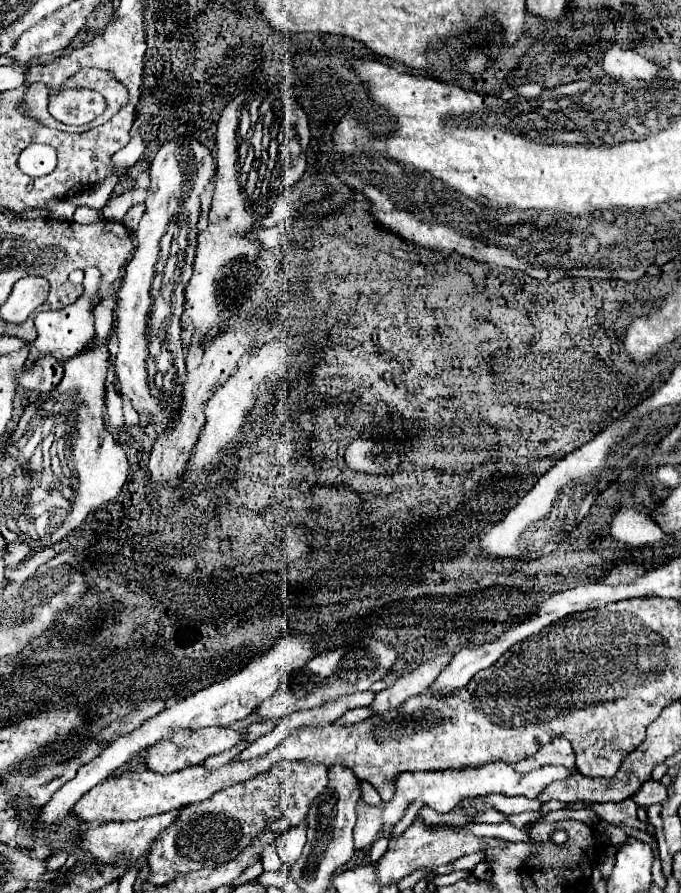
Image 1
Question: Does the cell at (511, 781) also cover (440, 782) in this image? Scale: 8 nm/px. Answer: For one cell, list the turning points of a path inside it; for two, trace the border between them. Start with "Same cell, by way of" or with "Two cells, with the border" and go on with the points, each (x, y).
Same cell, by way of (475, 784)

